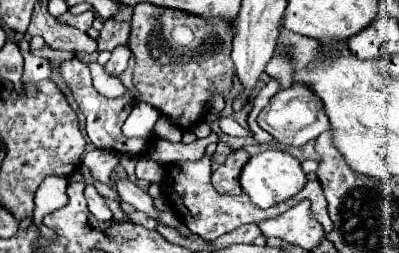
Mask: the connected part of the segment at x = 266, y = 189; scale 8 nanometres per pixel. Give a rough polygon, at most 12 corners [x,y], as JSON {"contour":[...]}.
{"contour":[[279,149],[253,155],[243,193],[261,209],[295,197],[307,175]]}

